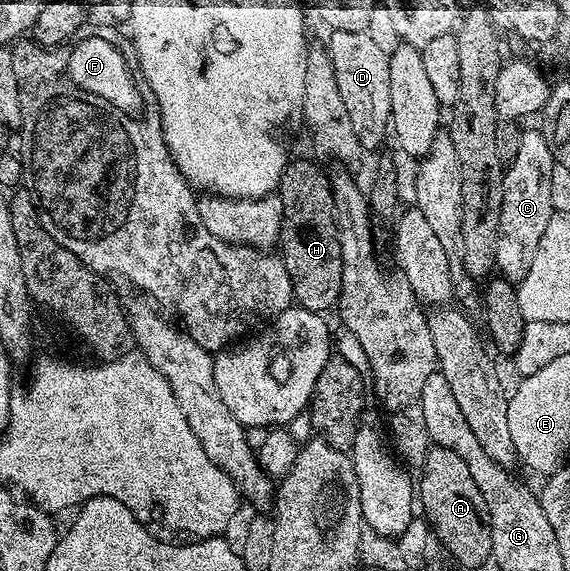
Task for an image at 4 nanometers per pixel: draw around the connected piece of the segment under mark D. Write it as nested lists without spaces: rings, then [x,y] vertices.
[[[332,30],[328,34],[327,50],[330,61],[334,64],[335,80],[339,85],[339,93],[343,95],[351,124],[355,127],[359,143],[366,151],[377,149],[391,133],[391,67],[389,54],[383,52],[368,31]]]

